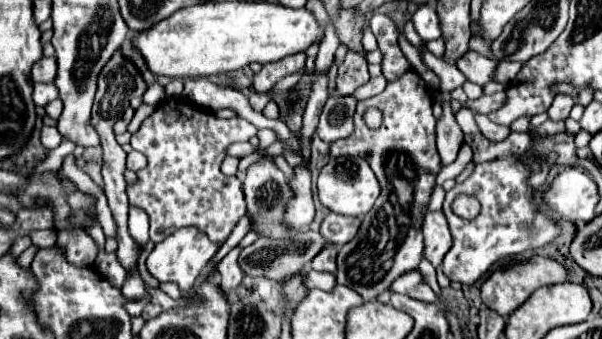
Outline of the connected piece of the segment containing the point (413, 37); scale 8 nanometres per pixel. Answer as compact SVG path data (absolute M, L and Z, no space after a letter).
M409 20L405 26L404 26L404 34L408 41L413 44L418 51L421 53L423 48L423 40L420 38L420 36L417 34L417 32L414 29L413 23L411 20Z

